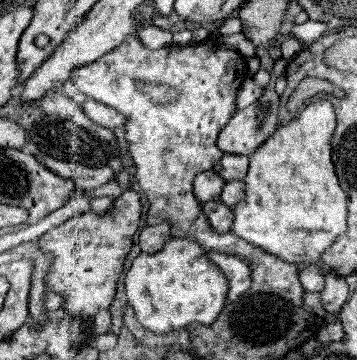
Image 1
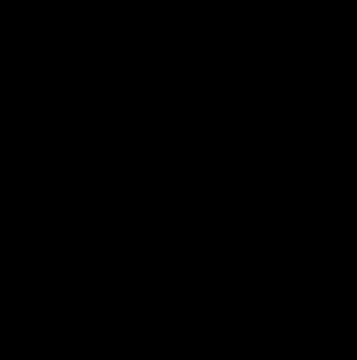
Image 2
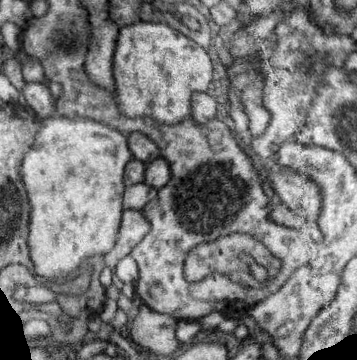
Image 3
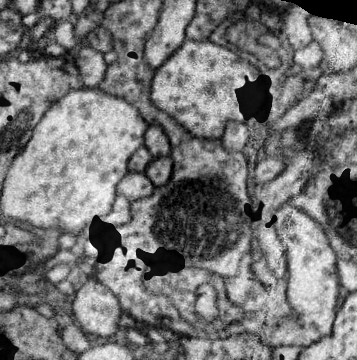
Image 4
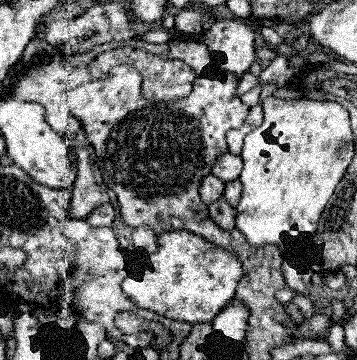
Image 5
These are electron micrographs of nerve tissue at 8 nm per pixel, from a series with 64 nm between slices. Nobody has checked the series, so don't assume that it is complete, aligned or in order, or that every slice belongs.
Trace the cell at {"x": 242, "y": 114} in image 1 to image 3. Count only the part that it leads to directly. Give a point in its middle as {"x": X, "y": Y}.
{"x": 133, "y": 226}

